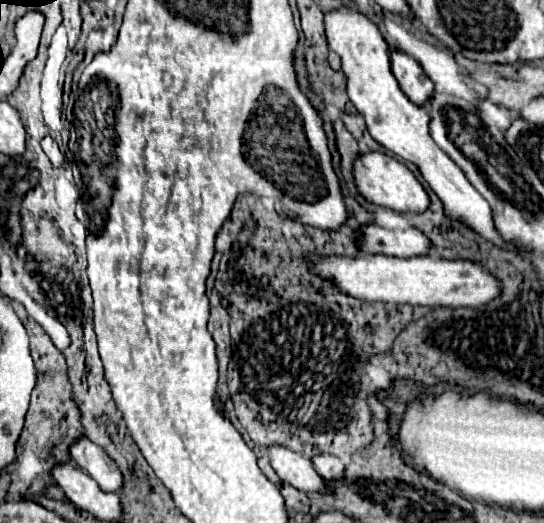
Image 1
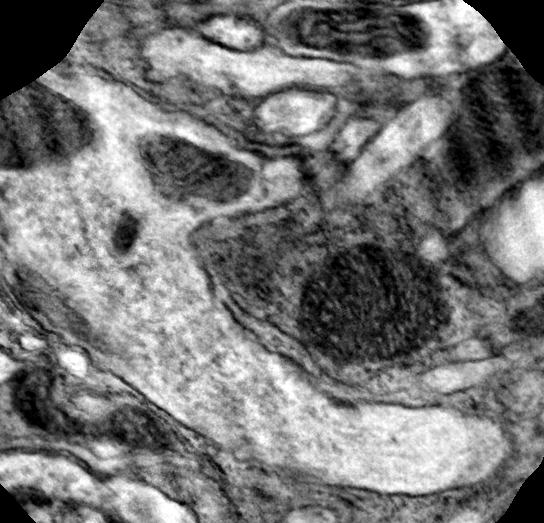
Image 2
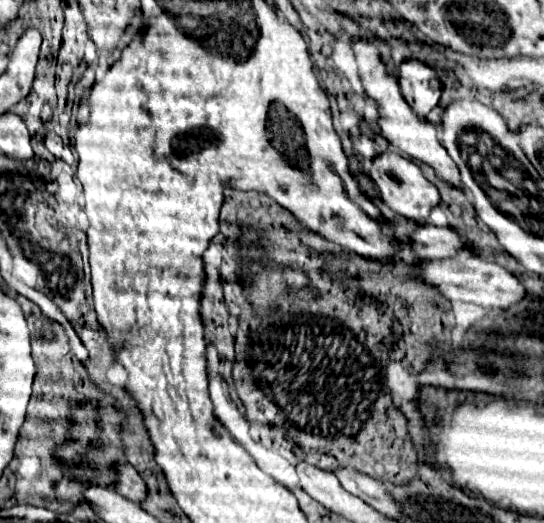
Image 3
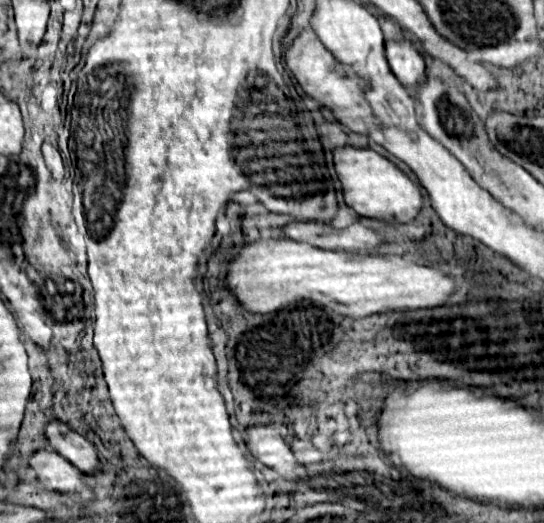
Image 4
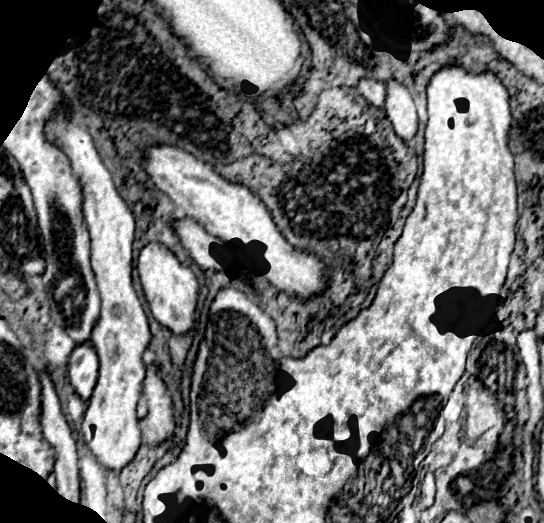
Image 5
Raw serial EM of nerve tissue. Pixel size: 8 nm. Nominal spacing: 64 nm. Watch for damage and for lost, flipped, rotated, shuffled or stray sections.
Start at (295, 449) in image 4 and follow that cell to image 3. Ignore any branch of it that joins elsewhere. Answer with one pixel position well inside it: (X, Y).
(372, 492)

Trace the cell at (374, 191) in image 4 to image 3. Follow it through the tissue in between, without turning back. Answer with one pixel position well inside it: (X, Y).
(403, 189)

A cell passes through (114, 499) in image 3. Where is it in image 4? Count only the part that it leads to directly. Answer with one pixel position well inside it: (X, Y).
(54, 472)

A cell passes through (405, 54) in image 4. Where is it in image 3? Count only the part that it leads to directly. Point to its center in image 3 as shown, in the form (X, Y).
(422, 90)

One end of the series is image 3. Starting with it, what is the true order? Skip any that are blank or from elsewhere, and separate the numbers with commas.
3, 2, 1, 5, 4

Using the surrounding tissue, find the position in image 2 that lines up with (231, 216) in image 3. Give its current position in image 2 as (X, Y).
(205, 257)

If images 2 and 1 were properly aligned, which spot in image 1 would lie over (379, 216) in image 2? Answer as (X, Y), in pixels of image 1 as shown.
(380, 316)

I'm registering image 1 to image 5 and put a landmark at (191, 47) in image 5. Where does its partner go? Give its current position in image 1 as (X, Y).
(492, 398)

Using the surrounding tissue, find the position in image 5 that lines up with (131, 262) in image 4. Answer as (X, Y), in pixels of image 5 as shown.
(420, 358)

